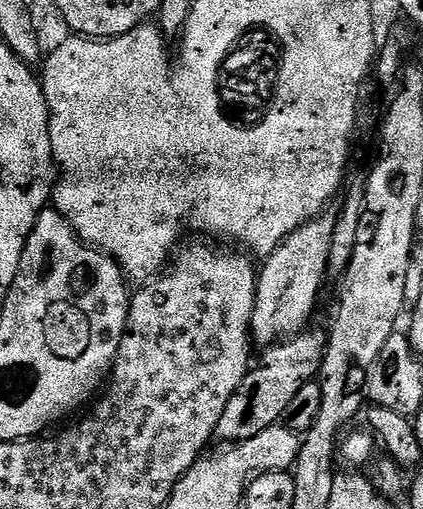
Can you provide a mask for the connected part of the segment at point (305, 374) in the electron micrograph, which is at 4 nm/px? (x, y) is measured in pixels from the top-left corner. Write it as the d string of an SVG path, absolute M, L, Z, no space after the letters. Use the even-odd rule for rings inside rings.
M314 327L297 333L276 345L266 346L258 354L253 367L248 368L245 379L237 391L225 403L225 411L217 422L214 440L227 445L238 445L245 439L261 435L269 427L280 424L287 416L289 402L305 387L305 383L316 380L319 369L323 366L323 353L327 349L328 334Z

